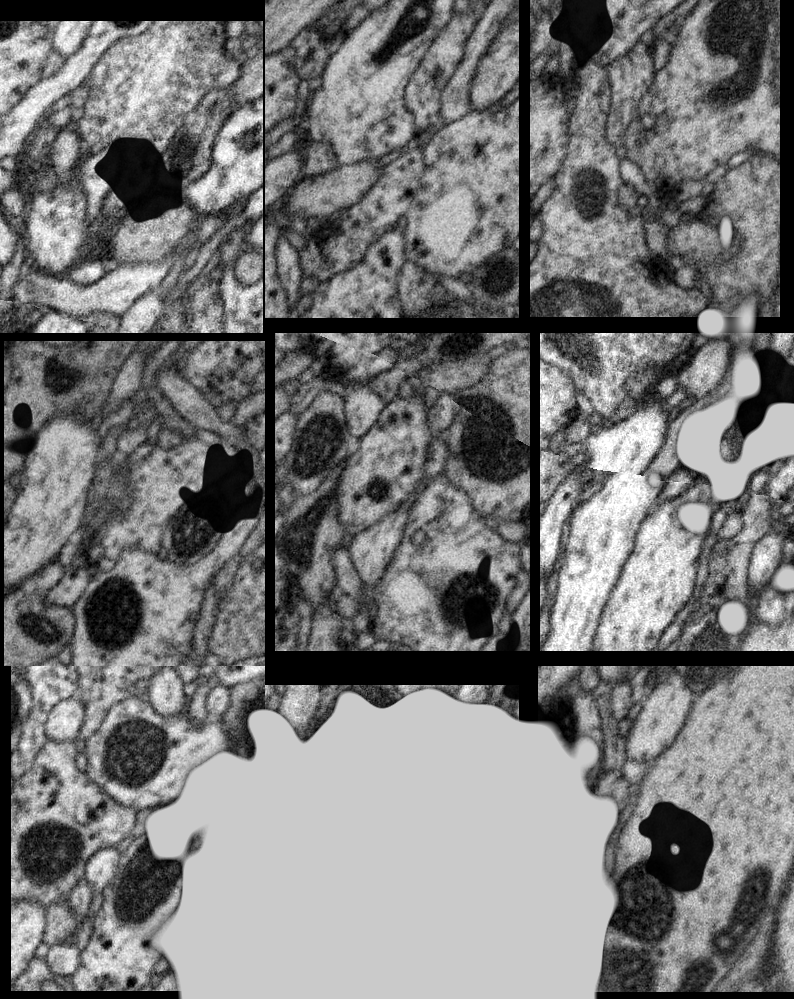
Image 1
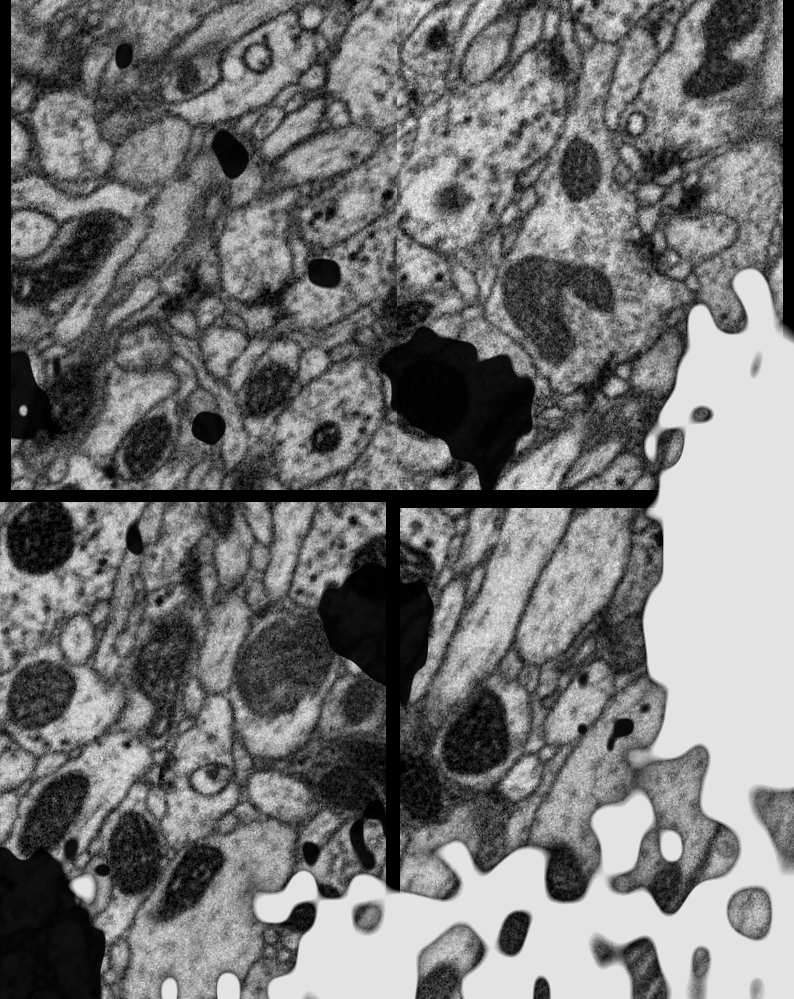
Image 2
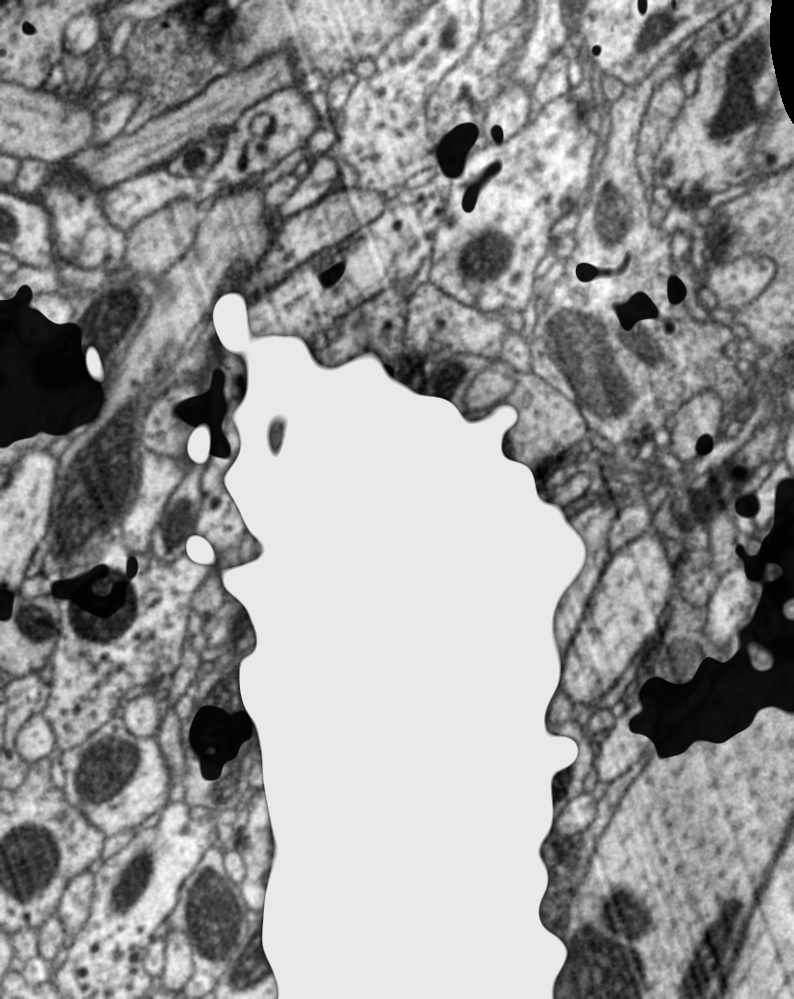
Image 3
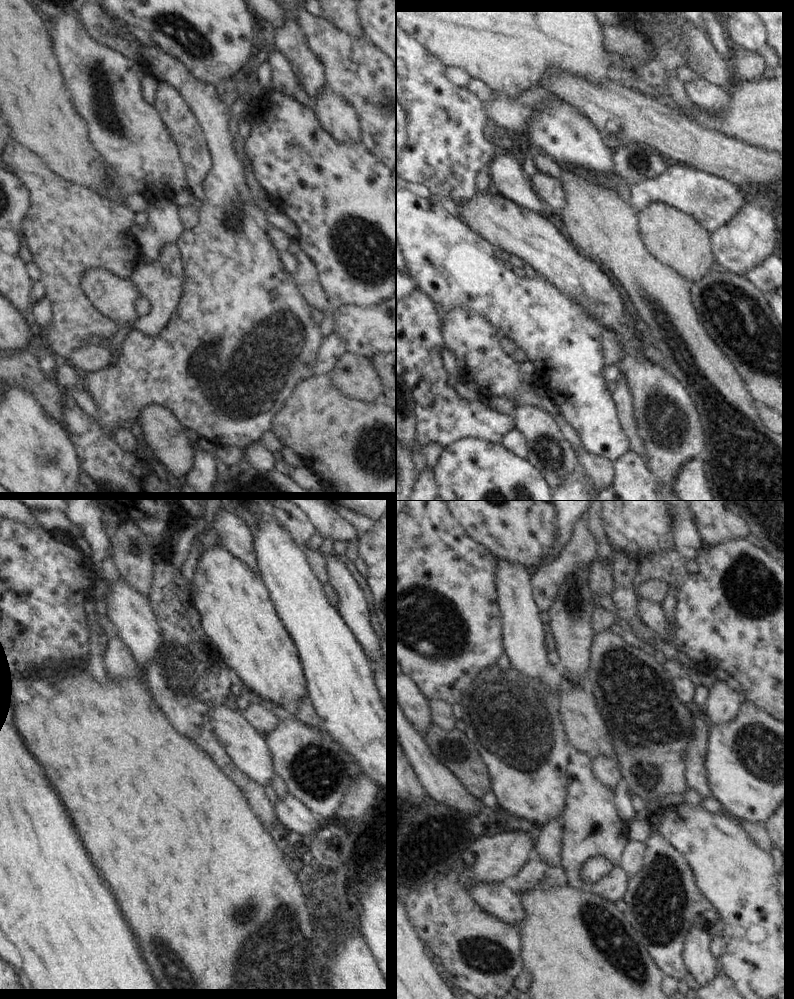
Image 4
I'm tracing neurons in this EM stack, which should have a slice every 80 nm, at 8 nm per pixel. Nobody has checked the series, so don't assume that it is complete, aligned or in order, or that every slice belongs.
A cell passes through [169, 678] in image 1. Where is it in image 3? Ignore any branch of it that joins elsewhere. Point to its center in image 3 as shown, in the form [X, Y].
[142, 717]

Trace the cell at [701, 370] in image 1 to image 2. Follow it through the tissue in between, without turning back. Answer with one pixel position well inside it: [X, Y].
[655, 373]

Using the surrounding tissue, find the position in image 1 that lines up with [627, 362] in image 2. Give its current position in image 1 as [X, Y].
[671, 385]

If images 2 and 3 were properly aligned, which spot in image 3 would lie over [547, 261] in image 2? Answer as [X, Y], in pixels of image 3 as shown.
[587, 309]

